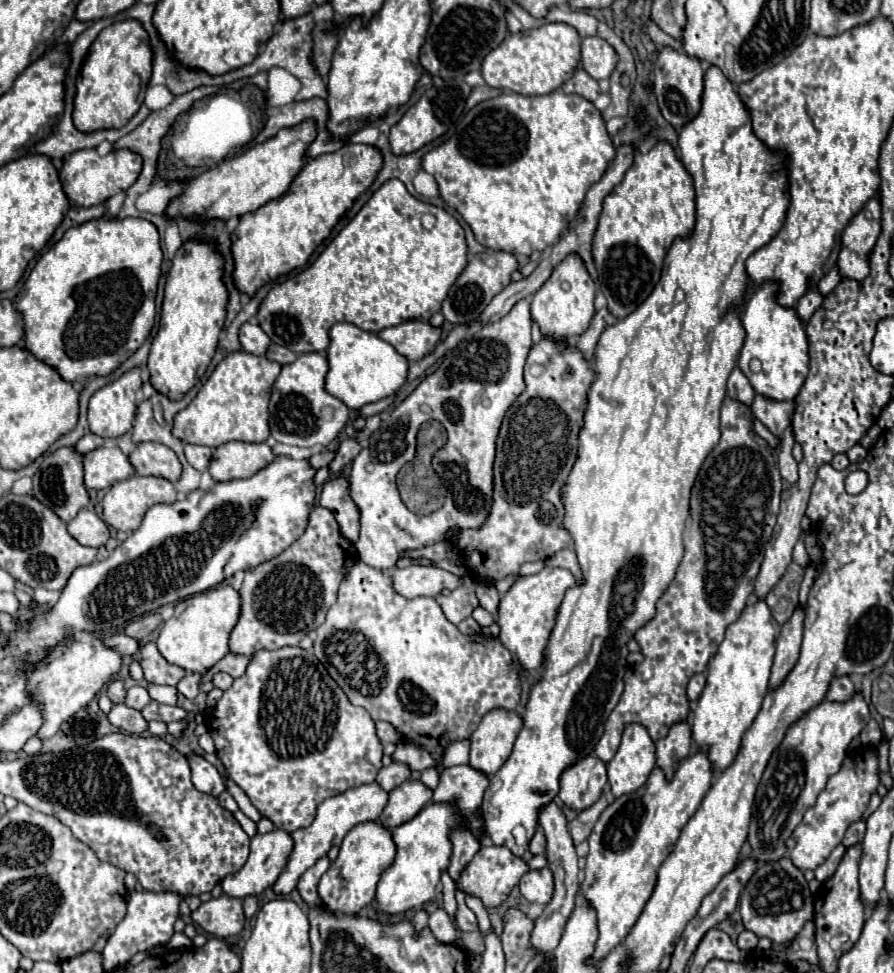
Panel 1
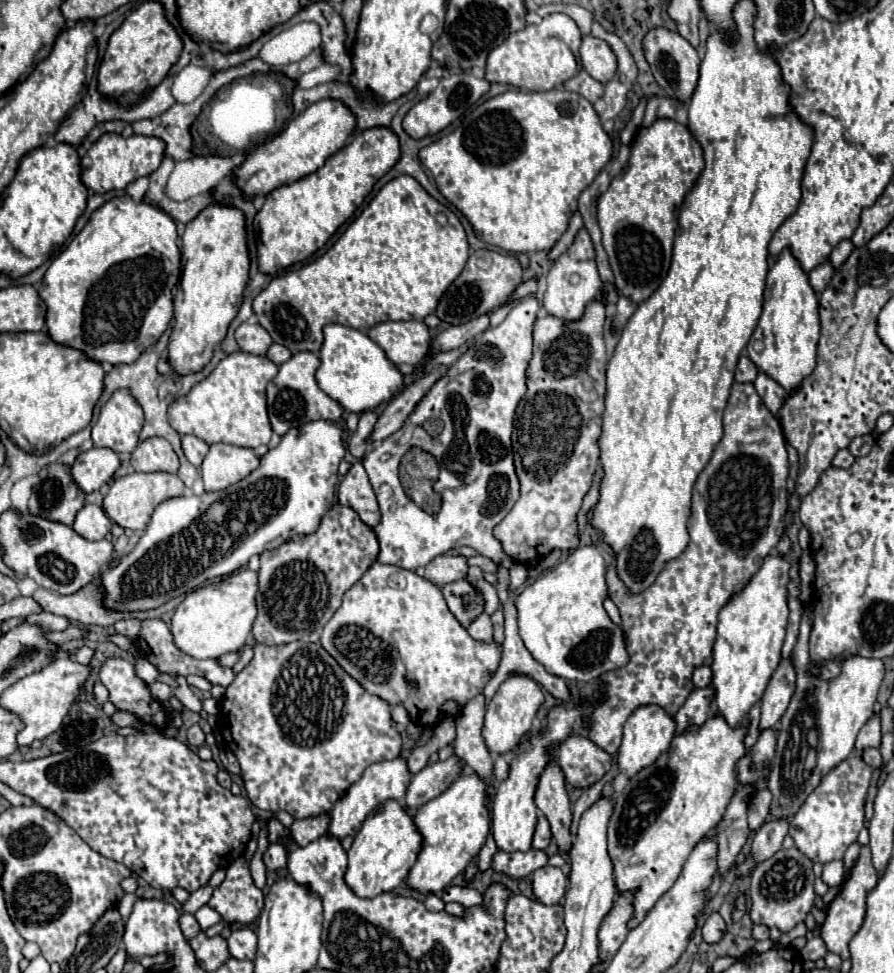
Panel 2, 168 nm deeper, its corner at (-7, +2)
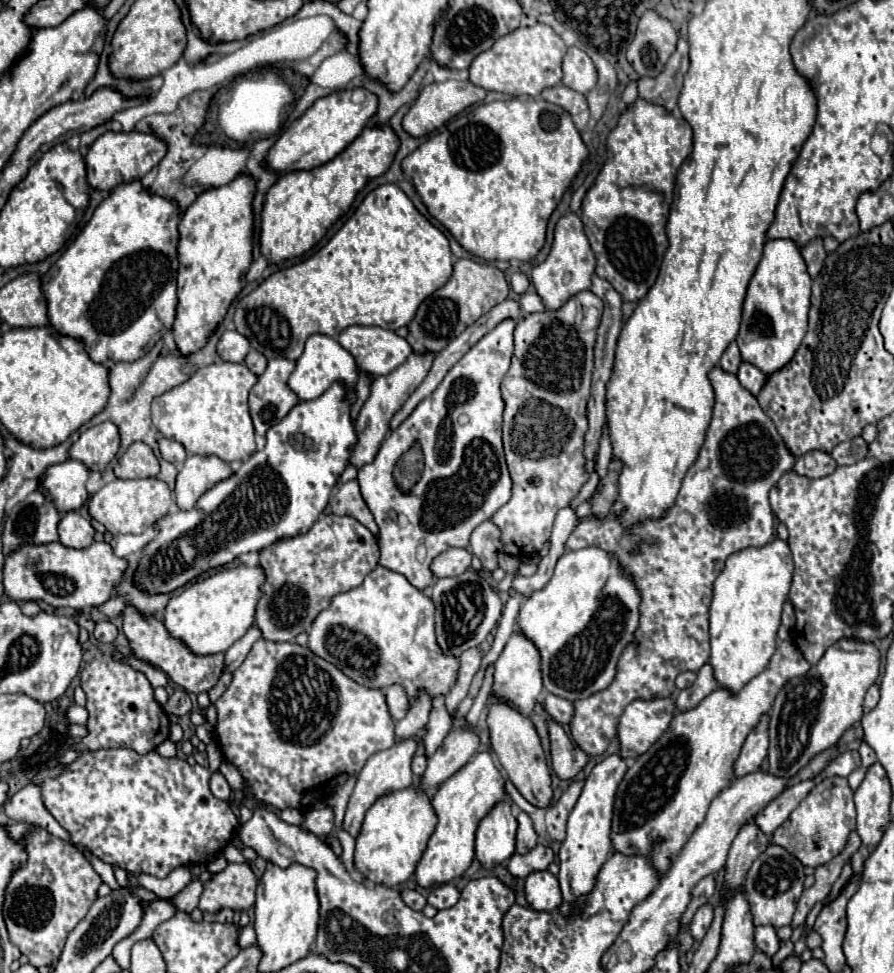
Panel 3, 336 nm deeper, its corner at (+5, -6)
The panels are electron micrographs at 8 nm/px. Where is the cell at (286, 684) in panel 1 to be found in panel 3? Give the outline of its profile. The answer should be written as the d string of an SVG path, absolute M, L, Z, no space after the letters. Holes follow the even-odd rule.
M257 640L245 662L233 672L233 682L215 702L215 708L215 732L223 756L241 770L251 794L277 810L307 810L323 794L343 786L349 776L359 774L371 754L395 744L395 722L387 710L383 690L359 686L307 646L291 642Z

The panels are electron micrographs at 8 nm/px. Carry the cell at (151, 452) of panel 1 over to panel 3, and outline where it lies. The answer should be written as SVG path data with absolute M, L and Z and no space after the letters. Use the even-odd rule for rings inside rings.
M133 442L113 468L117 478L149 478L157 476L159 462L153 450L143 442Z

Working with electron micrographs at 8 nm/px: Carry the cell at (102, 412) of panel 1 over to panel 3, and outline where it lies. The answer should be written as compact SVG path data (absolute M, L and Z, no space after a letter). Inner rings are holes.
M111 422L85 430L69 448L69 458L83 462L91 472L103 472L119 450L119 432Z

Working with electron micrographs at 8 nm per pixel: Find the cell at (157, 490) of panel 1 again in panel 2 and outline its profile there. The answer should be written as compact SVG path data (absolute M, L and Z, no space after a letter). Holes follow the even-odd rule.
M153 472L153 474L127 474L121 478L115 478L115 482L109 488L109 494L103 500L103 510L105 514L117 522L123 528L129 530L145 530L153 510L167 498L175 498L175 496L183 496L183 482L179 482L179 478L175 474L167 474L167 472Z

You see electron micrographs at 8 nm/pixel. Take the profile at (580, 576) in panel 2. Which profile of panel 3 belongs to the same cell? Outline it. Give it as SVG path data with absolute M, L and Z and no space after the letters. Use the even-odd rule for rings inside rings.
M597 546L565 552L557 560L549 584L543 590L531 594L519 612L521 632L527 638L531 638L541 652L541 672L543 672L545 690L569 702L575 702L579 698L589 698L591 694L605 690L617 674L619 656L623 654L625 646L633 642L633 634L639 626L639 602L641 602L639 590L631 574L627 574L621 568L615 556L611 556L609 552Z

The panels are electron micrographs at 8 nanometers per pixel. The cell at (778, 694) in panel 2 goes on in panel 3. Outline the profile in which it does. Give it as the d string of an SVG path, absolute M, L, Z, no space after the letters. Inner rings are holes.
M763 716L759 726L747 736L747 740L741 748L741 754L733 764L733 776L735 778L751 774L761 766L763 758L767 756L767 746L769 746L767 726L769 726L769 716Z

